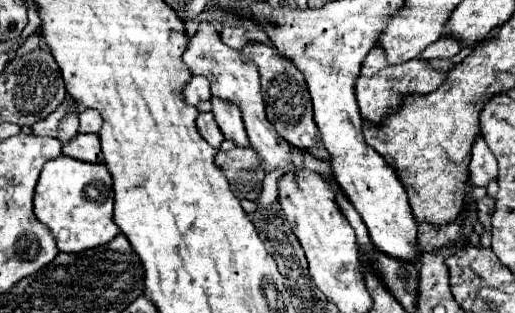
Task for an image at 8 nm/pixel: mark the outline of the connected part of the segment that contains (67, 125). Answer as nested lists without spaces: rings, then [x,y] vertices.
[[[79,109],[69,111],[69,115],[65,115],[65,119],[61,119],[61,123],[59,123],[59,141],[69,143],[77,135],[77,127],[79,127]]]

